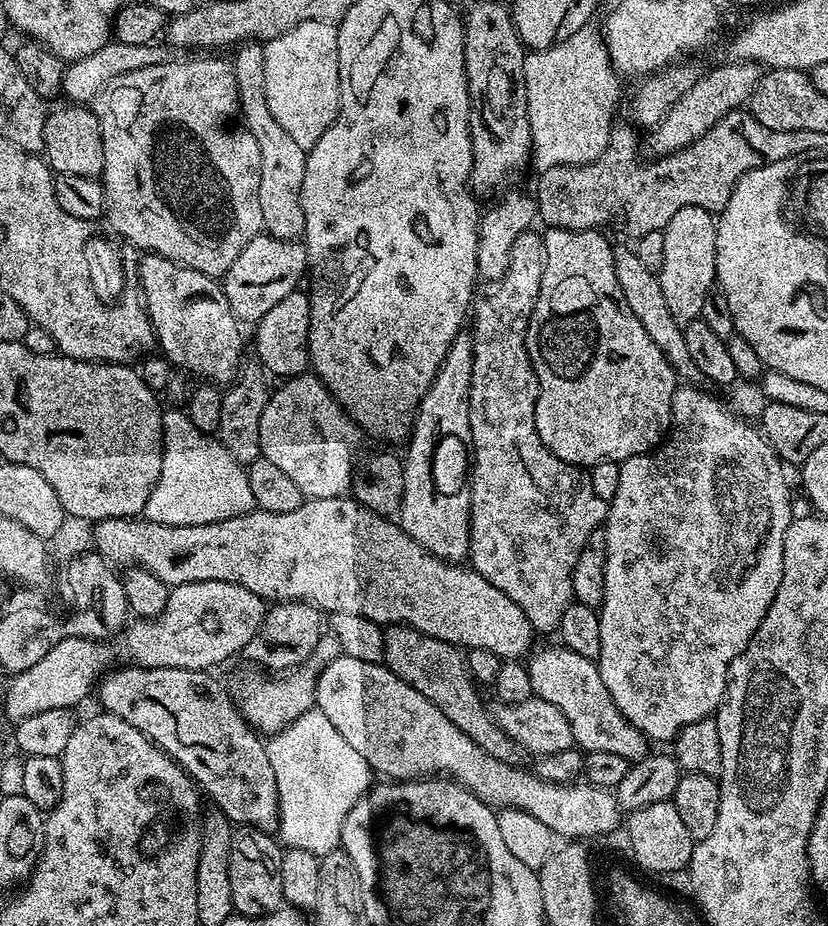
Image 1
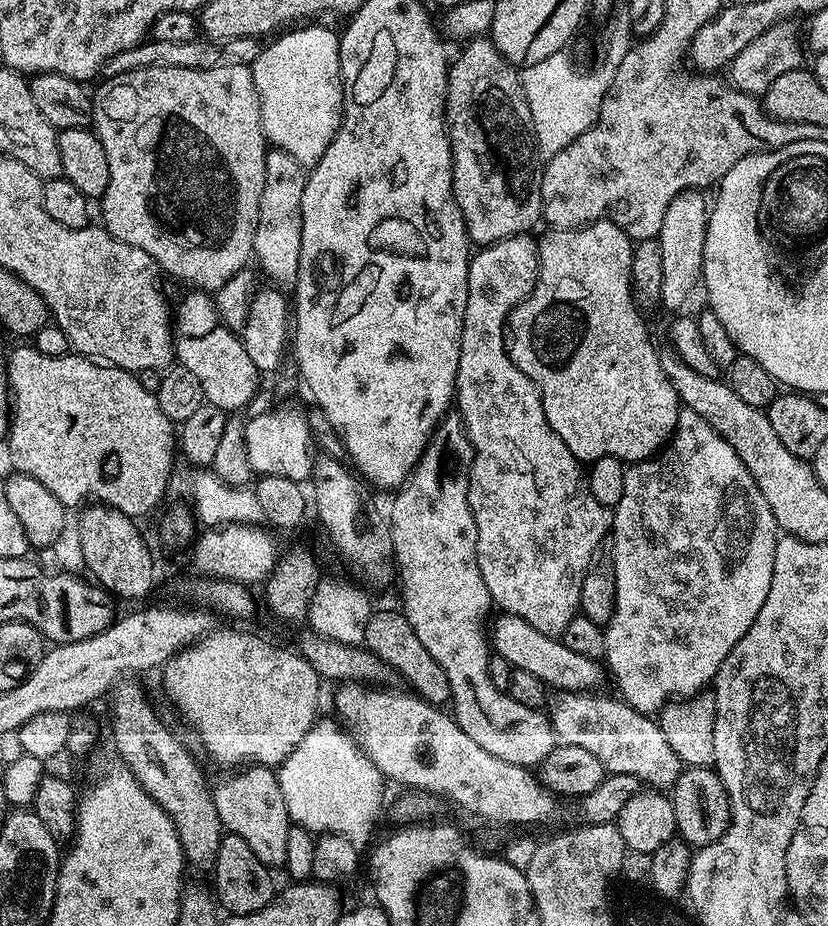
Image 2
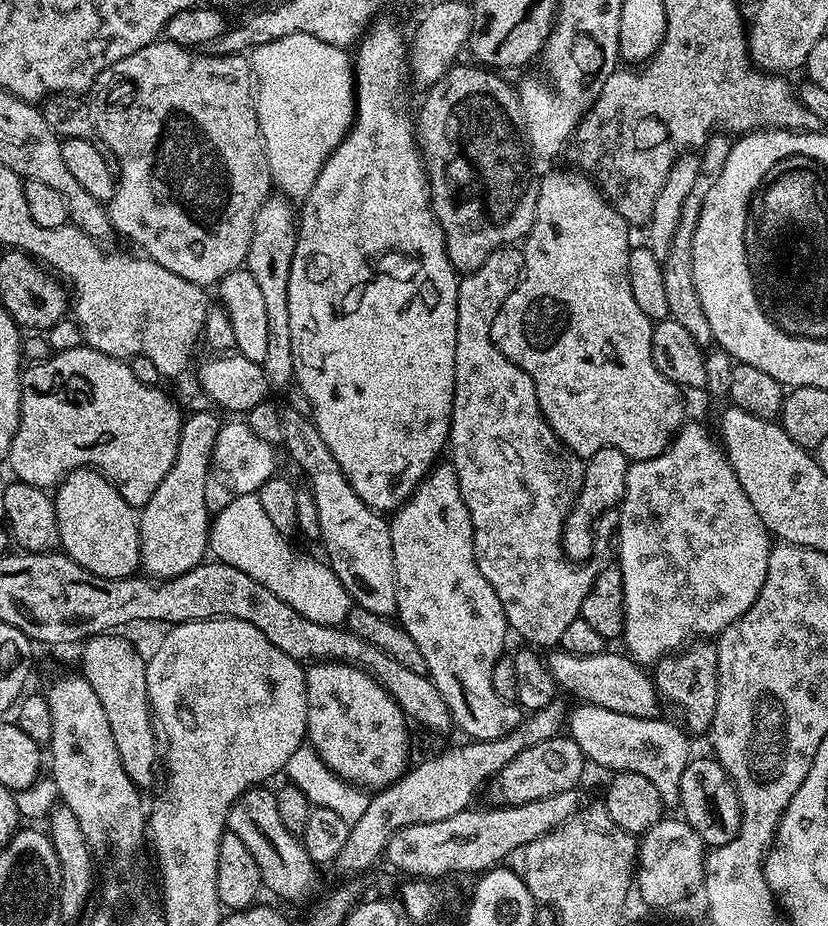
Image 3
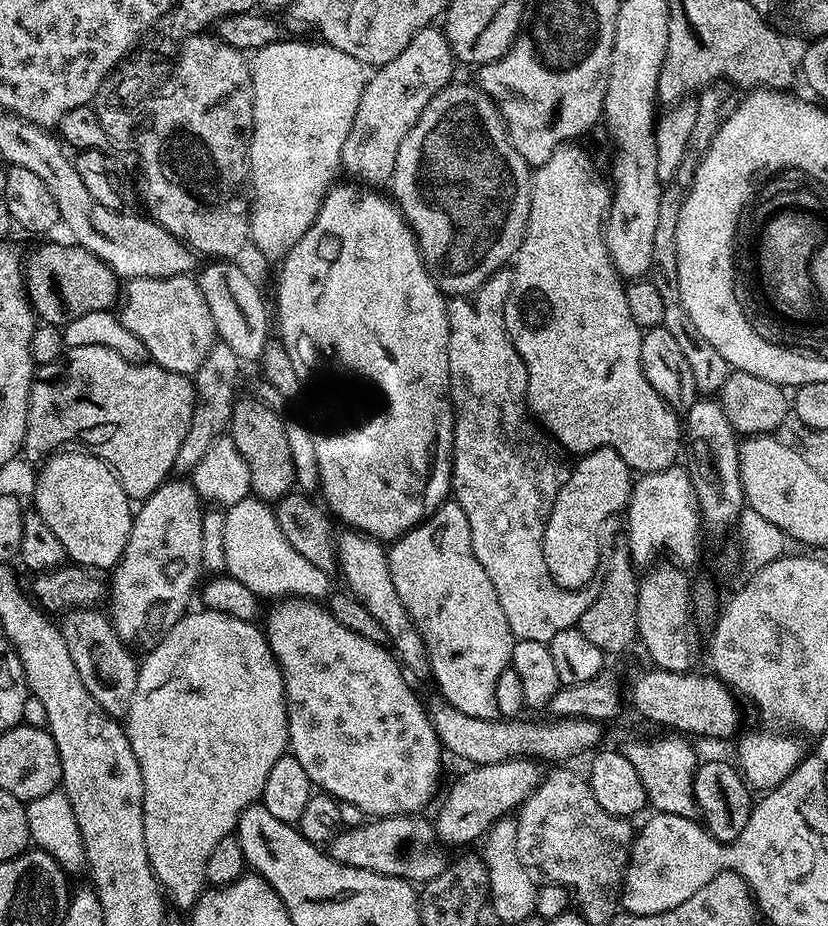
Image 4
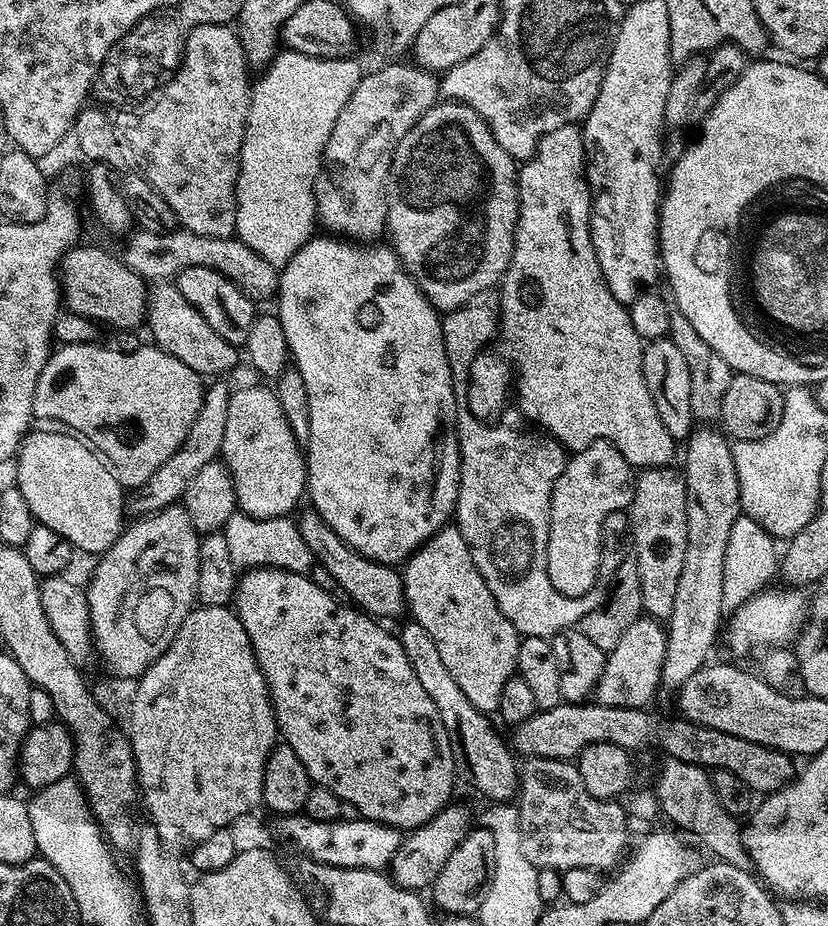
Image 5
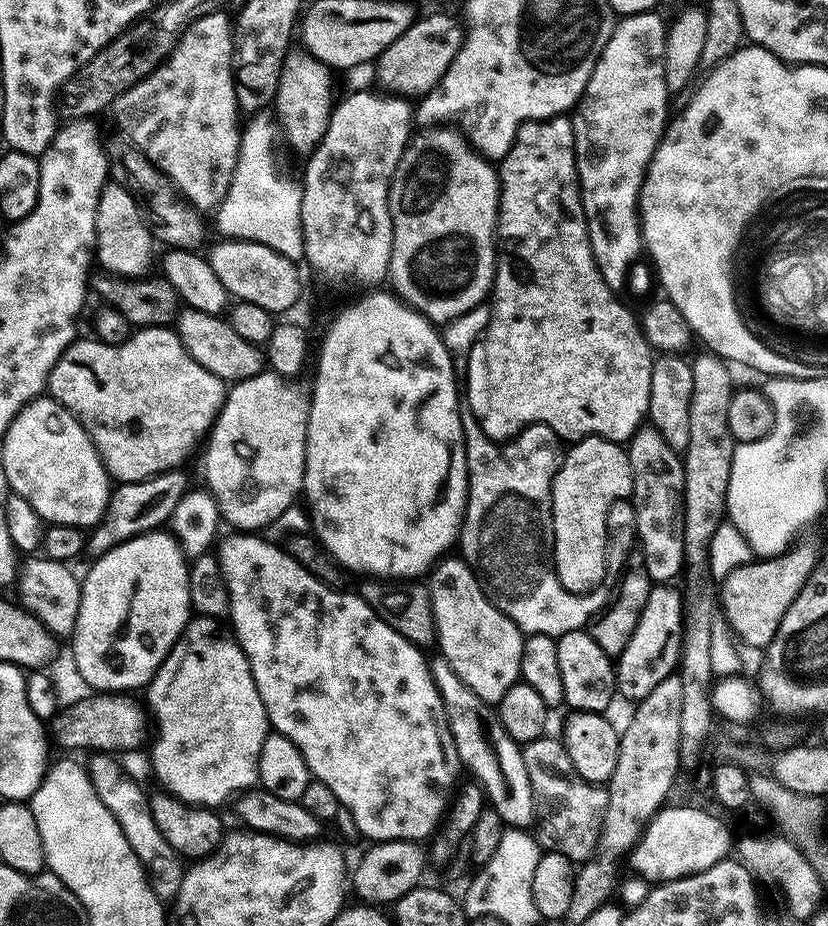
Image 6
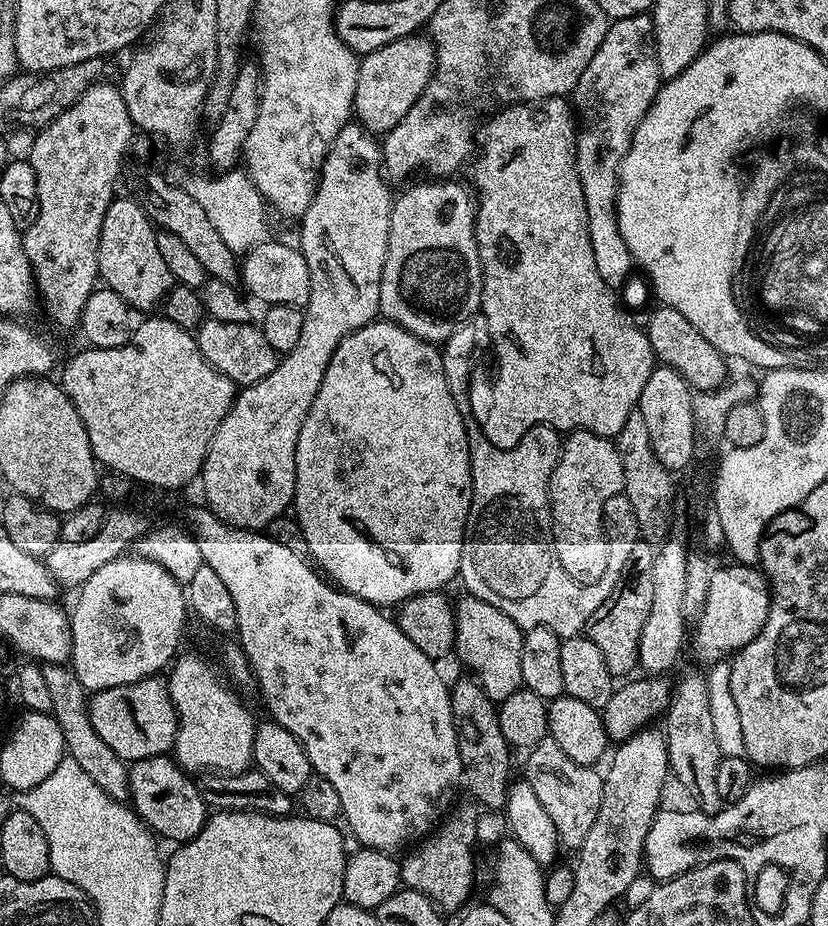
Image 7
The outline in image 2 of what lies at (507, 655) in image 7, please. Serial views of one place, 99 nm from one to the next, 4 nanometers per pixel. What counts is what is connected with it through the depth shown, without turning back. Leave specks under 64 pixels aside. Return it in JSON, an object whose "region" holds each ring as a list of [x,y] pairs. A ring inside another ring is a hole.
{"region":[[[448,414],[445,415],[444,419],[440,421],[436,429],[432,431],[432,435],[428,437],[428,444],[424,448],[424,452],[420,455],[420,460],[412,467],[412,473],[408,476],[408,479],[400,485],[399,488],[395,489],[394,495],[396,496],[392,500],[392,520],[390,519],[390,529],[392,536],[392,556],[394,561],[396,560],[396,568],[400,571],[400,600],[402,605],[402,611],[404,617],[410,622],[410,626],[414,630],[414,634],[418,634],[418,642],[422,642],[422,646],[426,646],[426,651],[433,656],[434,662],[438,662],[438,666],[442,666],[442,671],[446,674],[446,682],[450,682],[450,712],[454,719],[458,722],[458,726],[462,726],[462,730],[466,730],[466,734],[470,734],[470,738],[474,738],[474,742],[478,742],[478,746],[482,746],[482,750],[487,750],[489,754],[494,754],[494,758],[502,758],[502,762],[514,762],[515,764],[521,764],[526,769],[531,769],[533,766],[538,766],[545,757],[549,756],[552,749],[557,747],[558,741],[556,739],[556,732],[552,729],[552,721],[548,719],[547,715],[541,709],[531,708],[530,706],[522,706],[522,702],[514,702],[514,698],[510,698],[501,689],[494,686],[494,682],[490,682],[490,674],[488,673],[488,658],[490,655],[490,636],[486,631],[486,624],[484,628],[484,619],[488,616],[488,611],[493,611],[494,605],[490,594],[486,590],[486,582],[482,582],[482,570],[478,570],[478,558],[476,557],[476,527],[474,526],[474,514],[470,510],[468,505],[468,469],[472,466],[472,444],[468,441],[468,431],[464,429],[464,421],[460,419],[459,415]]]}

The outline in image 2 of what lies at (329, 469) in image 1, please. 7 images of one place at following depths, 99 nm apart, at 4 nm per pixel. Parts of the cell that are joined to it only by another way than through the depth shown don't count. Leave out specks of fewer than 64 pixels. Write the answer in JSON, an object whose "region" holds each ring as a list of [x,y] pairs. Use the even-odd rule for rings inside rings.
{"region":[[[303,407],[276,408],[273,412],[260,412],[257,416],[247,417],[244,441],[246,458],[250,458],[253,473],[260,476],[281,476],[297,482],[307,481],[311,477],[314,441]]]}

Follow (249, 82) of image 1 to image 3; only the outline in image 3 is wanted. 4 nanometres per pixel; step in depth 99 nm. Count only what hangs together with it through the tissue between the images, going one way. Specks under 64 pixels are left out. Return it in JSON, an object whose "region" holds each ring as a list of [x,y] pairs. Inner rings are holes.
{"region":[[[280,194],[269,195],[268,199],[262,202],[262,206],[256,212],[246,261],[246,270],[252,275],[254,282],[258,282],[258,290],[262,290],[268,319],[268,346],[271,350],[285,350],[290,345],[288,279],[296,245],[297,225],[294,223],[294,212],[287,206],[289,207],[285,197]]]}

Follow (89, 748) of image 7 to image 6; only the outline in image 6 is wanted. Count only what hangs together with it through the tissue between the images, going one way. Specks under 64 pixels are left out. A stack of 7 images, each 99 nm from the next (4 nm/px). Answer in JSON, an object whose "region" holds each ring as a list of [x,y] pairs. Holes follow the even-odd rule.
{"region":[[[96,752],[89,756],[92,757],[86,760],[86,767],[90,782],[94,782],[94,790],[98,790],[98,798],[102,798],[106,810],[110,810],[118,826],[122,826],[122,834],[126,834],[126,840],[130,842],[130,850],[138,854],[138,862],[142,862],[154,894],[158,894],[158,898],[162,901],[175,901],[178,890],[182,886],[186,864],[176,853],[174,846],[170,846],[170,842],[162,838],[162,830],[158,830],[158,825],[154,822],[149,793],[144,793],[143,786],[130,773],[124,772],[115,755]]]}

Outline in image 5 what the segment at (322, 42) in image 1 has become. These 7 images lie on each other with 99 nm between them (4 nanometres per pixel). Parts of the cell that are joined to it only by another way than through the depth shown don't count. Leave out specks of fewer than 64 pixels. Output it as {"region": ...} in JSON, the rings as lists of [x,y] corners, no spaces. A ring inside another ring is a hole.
{"region":[[[284,50],[267,68],[263,69],[261,76],[264,77],[257,84],[255,81],[251,85],[248,102],[248,125],[244,128],[244,145],[240,151],[240,173],[236,179],[236,231],[234,235],[243,244],[250,246],[250,250],[254,250],[254,254],[260,254],[266,262],[273,264],[277,270],[283,269],[284,265],[290,262],[290,258],[294,258],[294,254],[298,254],[298,250],[302,250],[304,243],[313,239],[312,227],[315,229],[318,224],[316,219],[316,179],[324,162],[326,142],[330,142],[334,122],[338,122],[338,114],[342,114],[342,106],[346,106],[346,102],[350,102],[350,94],[354,94],[361,75],[362,69],[352,61],[352,58],[310,57],[307,54]]]}

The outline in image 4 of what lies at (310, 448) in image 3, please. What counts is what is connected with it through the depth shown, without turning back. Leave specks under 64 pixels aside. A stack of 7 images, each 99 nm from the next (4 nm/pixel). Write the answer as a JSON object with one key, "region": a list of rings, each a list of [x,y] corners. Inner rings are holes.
{"region":[[[344,530],[335,537],[336,554],[339,569],[343,572],[347,591],[370,612],[370,615],[382,625],[388,635],[387,643],[391,651],[398,657],[401,665],[413,677],[429,675],[428,651],[426,642],[422,642],[422,634],[414,626],[406,606],[402,606],[402,598],[398,598],[398,590],[394,590],[394,582],[390,577],[387,549],[371,536],[363,532]]]}

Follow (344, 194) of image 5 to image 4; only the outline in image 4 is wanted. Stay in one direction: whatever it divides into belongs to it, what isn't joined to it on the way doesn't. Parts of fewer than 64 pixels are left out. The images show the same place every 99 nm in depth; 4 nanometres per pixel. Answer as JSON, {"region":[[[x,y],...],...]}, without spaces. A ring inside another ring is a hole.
{"region":[[[429,26],[422,29],[417,36],[398,54],[398,58],[390,58],[390,62],[379,65],[369,75],[368,83],[362,90],[362,98],[358,102],[358,114],[354,114],[354,122],[350,126],[350,134],[346,134],[346,142],[342,146],[341,161],[360,160],[356,168],[360,171],[360,176],[365,180],[363,183],[368,186],[380,186],[376,184],[387,185],[392,179],[392,171],[398,158],[398,146],[402,146],[402,138],[418,122],[422,110],[447,84],[453,83],[452,64],[454,57],[452,48],[448,44],[448,39],[444,37],[443,31],[439,27]]]}

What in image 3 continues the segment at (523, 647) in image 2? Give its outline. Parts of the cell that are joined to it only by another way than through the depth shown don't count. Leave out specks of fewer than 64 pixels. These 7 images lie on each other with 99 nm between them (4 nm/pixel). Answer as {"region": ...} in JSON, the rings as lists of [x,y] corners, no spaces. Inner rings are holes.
{"region":[[[552,650],[547,653],[546,659],[550,674],[554,674],[554,682],[561,693],[569,692],[577,696],[577,701],[614,710],[618,714],[630,714],[639,720],[659,717],[662,697],[656,691],[655,679],[649,673],[647,676],[644,673],[647,671],[630,656],[620,652],[605,650],[593,656],[578,656],[563,650]]]}

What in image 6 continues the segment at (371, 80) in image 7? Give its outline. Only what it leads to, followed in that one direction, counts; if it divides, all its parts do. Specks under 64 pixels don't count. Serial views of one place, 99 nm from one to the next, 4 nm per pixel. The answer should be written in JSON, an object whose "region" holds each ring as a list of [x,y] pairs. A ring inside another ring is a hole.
{"region":[[[432,12],[429,16],[417,18],[406,34],[399,36],[375,61],[376,80],[380,83],[377,85],[401,98],[419,98],[438,86],[464,41],[465,25],[457,17],[456,20],[448,12]]]}

